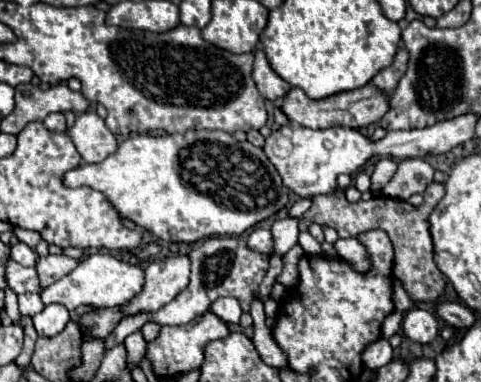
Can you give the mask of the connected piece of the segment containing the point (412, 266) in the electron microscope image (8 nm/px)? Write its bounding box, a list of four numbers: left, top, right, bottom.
[302,183,446,303]

